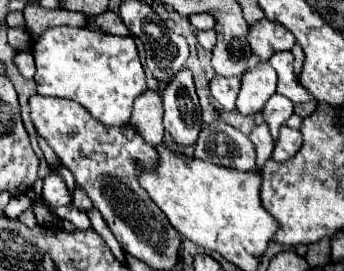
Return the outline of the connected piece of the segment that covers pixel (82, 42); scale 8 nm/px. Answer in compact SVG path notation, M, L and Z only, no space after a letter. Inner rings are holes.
M54 26L46 28L40 36L32 34L28 48L36 60L36 90L40 96L60 96L70 98L84 106L100 124L104 126L124 126L130 122L134 100L142 96L148 88L146 74L138 56L138 48L132 36L106 34L94 28L72 28L72 26Z

